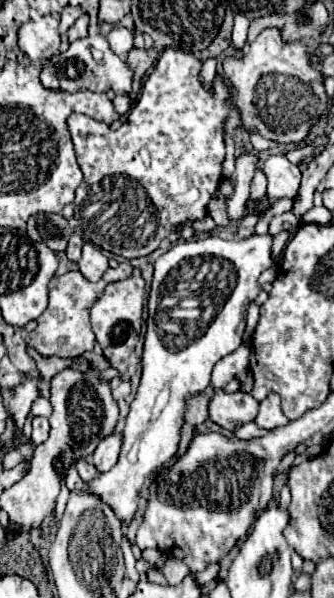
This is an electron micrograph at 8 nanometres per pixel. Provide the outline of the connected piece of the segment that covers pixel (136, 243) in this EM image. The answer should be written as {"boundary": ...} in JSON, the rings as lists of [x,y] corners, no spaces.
{"boundary":[[[165,49],[157,67],[145,79],[127,123],[117,131],[87,115],[73,113],[67,119],[69,133],[73,135],[75,157],[85,175],[83,183],[77,187],[73,203],[75,219],[79,221],[83,235],[97,247],[127,259],[143,257],[159,247],[159,243],[171,233],[171,225],[203,219],[207,215],[207,203],[223,177],[223,123],[229,113],[229,91],[227,87],[217,87],[215,93],[205,91],[197,79],[199,71],[201,61],[191,53]]]}

